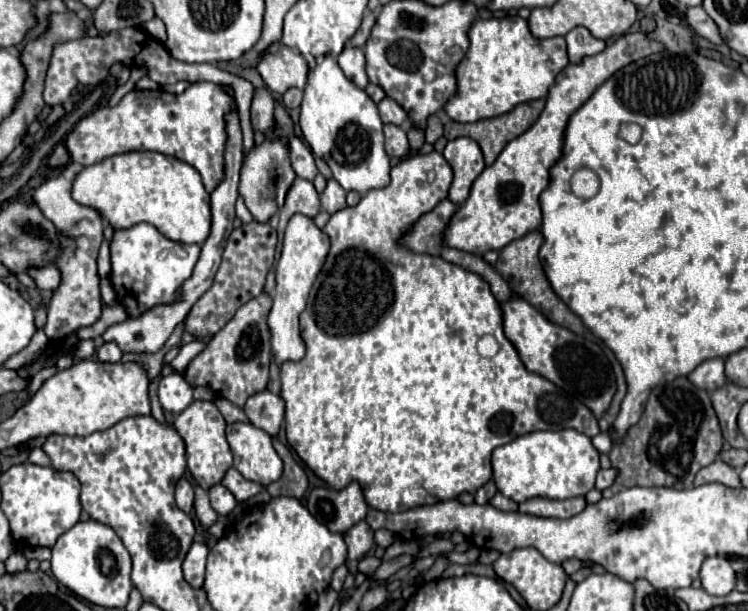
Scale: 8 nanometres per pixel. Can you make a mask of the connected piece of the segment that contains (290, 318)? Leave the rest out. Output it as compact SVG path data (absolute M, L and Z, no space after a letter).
M293 215L285 239L283 249L275 267L277 287L273 293L273 307L269 313L269 329L271 329L271 349L275 353L275 361L281 365L283 361L299 361L305 355L303 339L299 335L299 313L305 309L309 291L325 263L325 257L331 249L331 241L327 235L315 225L313 219L307 219L307 215Z

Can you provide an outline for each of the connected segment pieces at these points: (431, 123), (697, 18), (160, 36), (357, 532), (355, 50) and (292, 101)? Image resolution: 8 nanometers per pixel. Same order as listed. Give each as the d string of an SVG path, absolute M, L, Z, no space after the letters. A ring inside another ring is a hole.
M434 114L427 120L427 127L425 129L425 141L429 144L434 144L437 139L443 135L443 125L439 117Z
M703 7L685 9L685 21L695 33L699 33L705 39L709 39L711 43L723 43L723 39L719 35L719 29L715 27L713 19L703 11Z
M153 17L147 25L145 25L145 29L147 29L147 33L151 35L151 37L155 37L157 41L165 41L165 25L163 25L163 21L159 19L159 17Z
M359 521L355 527L343 533L343 537L349 549L349 559L361 559L375 545L373 529L367 525L367 521Z
M347 45L343 53L339 55L339 65L345 71L345 75L359 87L367 85L367 73L365 73L365 55L361 47Z
M289 89L285 95L283 95L283 107L285 109L295 109L295 107L299 107L301 105L301 95L303 95L303 91L299 91L299 89Z

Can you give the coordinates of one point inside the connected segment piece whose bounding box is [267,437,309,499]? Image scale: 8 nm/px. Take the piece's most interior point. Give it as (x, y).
(293, 483)

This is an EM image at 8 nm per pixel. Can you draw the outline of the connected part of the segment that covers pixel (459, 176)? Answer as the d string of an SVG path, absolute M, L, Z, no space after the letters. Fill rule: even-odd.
M457 137L447 143L443 155L453 169L453 183L449 187L447 197L455 205L461 205L469 197L469 189L471 189L475 177L485 169L483 153L473 139Z

